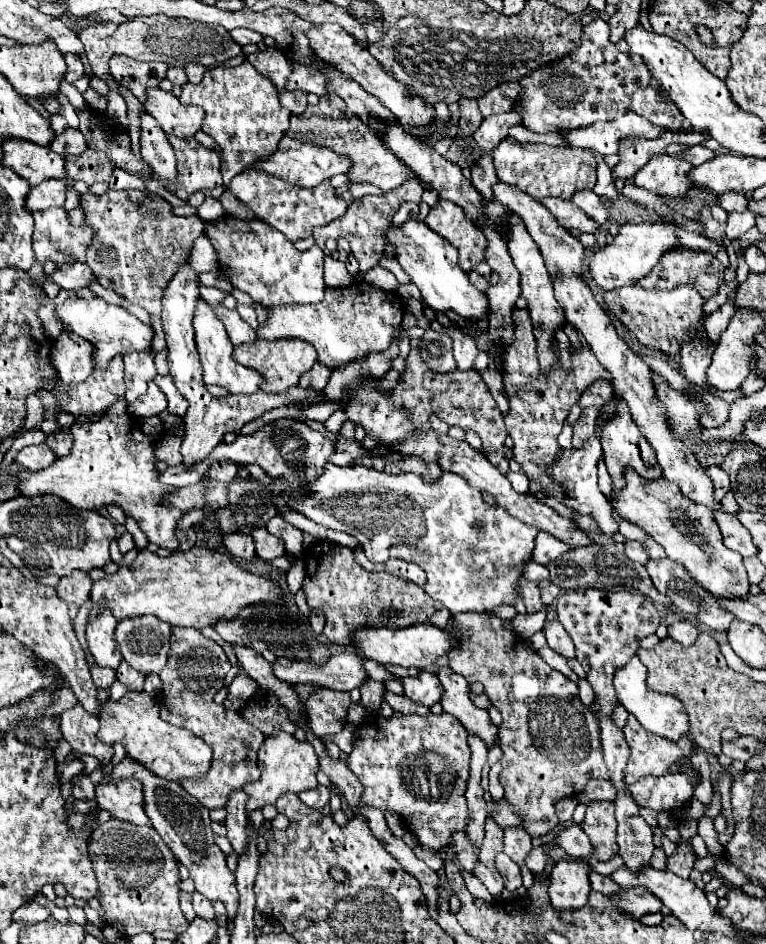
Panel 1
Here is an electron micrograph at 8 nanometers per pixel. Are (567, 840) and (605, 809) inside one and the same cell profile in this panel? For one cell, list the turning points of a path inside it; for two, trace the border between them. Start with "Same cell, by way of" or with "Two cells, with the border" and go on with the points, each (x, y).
Two cells, with the border (581, 825), (581, 827), (584, 829), (584, 832), (586, 832), (586, 834), (588, 835), (590, 842), (593, 844), (593, 857)

